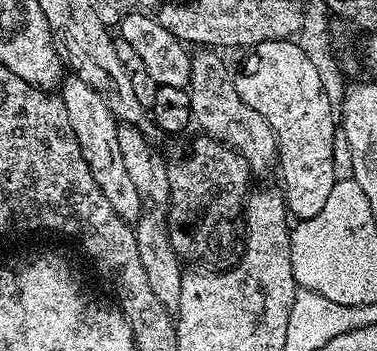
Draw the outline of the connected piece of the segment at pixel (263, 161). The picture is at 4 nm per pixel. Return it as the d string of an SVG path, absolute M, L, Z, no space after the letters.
M201 48L196 53L189 63L187 87L193 122L201 125L208 137L217 138L239 152L239 156L247 160L254 175L265 174L272 166L274 169L278 165L277 137L275 132L271 132L271 124L267 124L267 120L263 120L263 116L259 116L255 108L247 108L247 104L243 104L239 92L235 92L233 74L225 67L225 62L217 55L220 53L216 49Z

